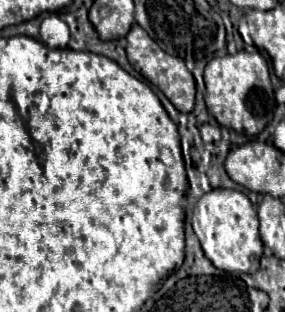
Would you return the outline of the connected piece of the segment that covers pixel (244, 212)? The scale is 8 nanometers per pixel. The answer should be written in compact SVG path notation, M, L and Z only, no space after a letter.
M226 188L210 190L196 202L192 226L206 258L216 268L236 274L254 274L260 268L262 240L258 236L258 216L246 194Z

